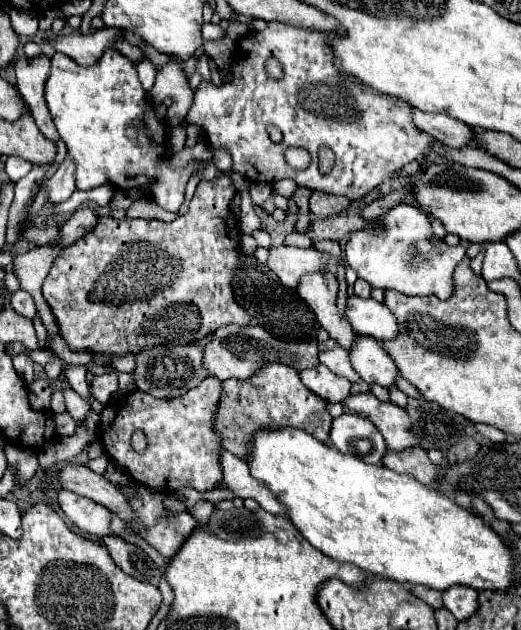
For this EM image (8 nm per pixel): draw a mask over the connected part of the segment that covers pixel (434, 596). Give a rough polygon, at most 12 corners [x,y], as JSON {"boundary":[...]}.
{"boundary":[[412,585],[412,593],[434,609],[442,609],[442,591]]}

